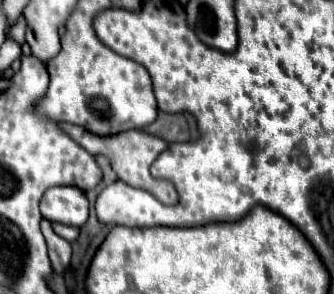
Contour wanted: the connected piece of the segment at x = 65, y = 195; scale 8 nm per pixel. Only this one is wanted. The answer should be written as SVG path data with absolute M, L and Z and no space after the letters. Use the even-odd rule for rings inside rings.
M57 185L45 191L41 199L41 215L51 223L79 227L89 219L89 201L79 187Z

